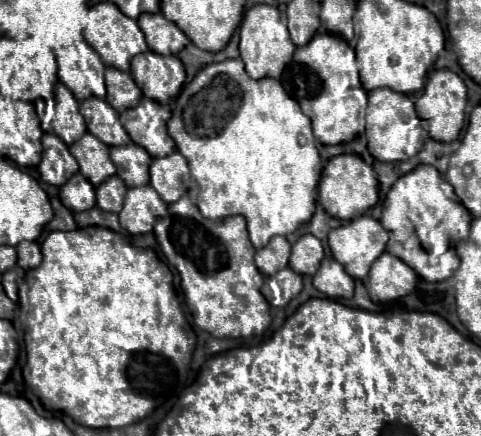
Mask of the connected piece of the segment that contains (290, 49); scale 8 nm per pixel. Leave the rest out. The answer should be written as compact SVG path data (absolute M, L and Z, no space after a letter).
M254 4L252 8L246 10L244 20L240 24L240 58L246 66L246 72L250 78L260 80L260 78L280 78L284 68L294 56L296 46L290 40L288 28L280 18L278 8L270 4Z

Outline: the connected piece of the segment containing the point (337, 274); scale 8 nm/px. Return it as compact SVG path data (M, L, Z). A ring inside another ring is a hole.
M324 258L314 274L314 286L328 298L352 298L354 278L344 272L344 266L334 258Z

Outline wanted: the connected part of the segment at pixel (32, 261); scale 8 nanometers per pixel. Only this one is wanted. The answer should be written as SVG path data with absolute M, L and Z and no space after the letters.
M20 242L16 246L16 250L18 250L18 266L22 266L24 270L40 266L42 254L40 254L40 246L36 242Z

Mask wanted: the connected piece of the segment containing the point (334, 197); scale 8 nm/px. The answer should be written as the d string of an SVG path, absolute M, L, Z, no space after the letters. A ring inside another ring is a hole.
M340 154L328 160L320 184L318 184L318 202L322 208L340 220L352 220L366 210L370 210L378 202L378 180L372 166L368 166L356 154Z

